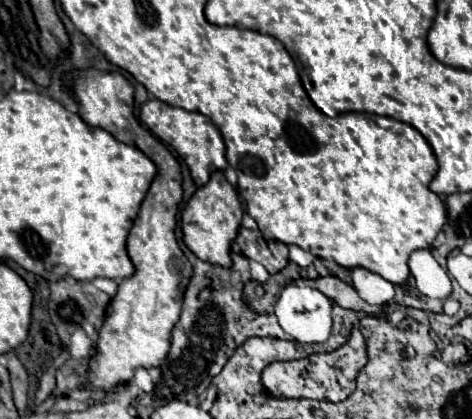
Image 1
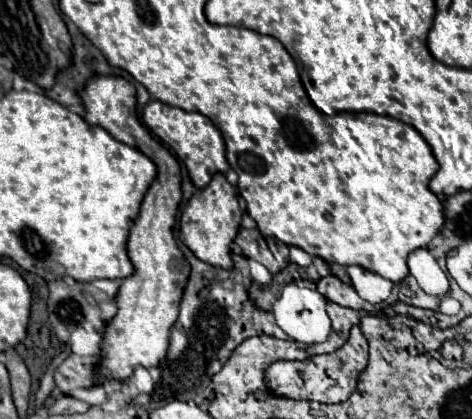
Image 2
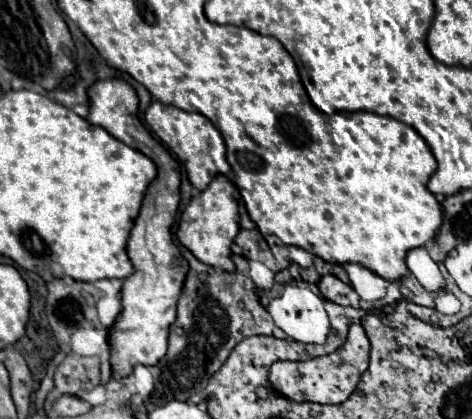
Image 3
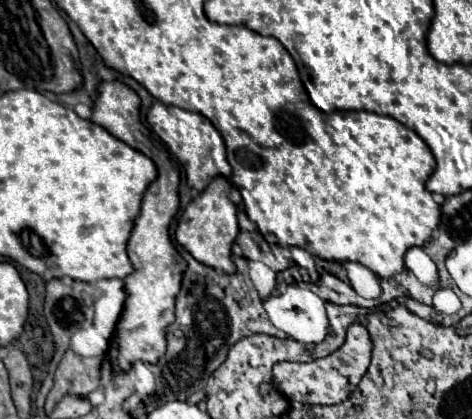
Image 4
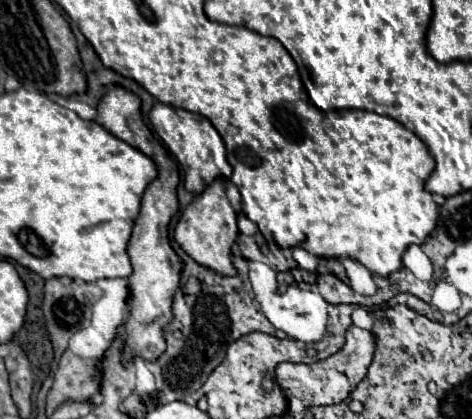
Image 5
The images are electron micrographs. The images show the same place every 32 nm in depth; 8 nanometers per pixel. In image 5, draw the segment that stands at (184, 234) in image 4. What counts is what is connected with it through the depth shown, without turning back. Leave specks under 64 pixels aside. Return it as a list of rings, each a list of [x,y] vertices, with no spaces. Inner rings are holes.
[[[216,178],[200,196],[196,196],[186,206],[174,230],[174,238],[182,246],[182,250],[198,264],[204,264],[224,276],[236,274],[236,268],[232,264],[232,244],[238,238],[237,213],[226,198],[224,178]]]

